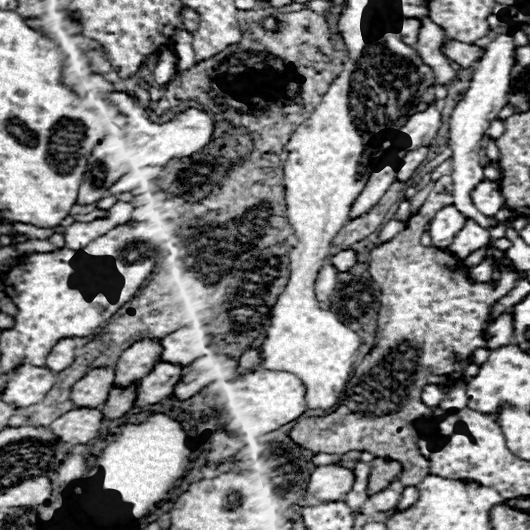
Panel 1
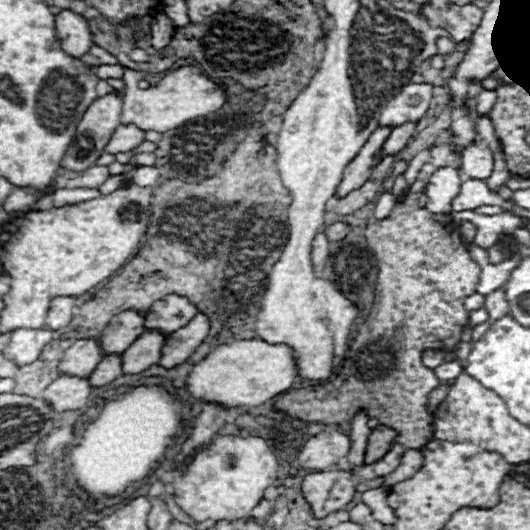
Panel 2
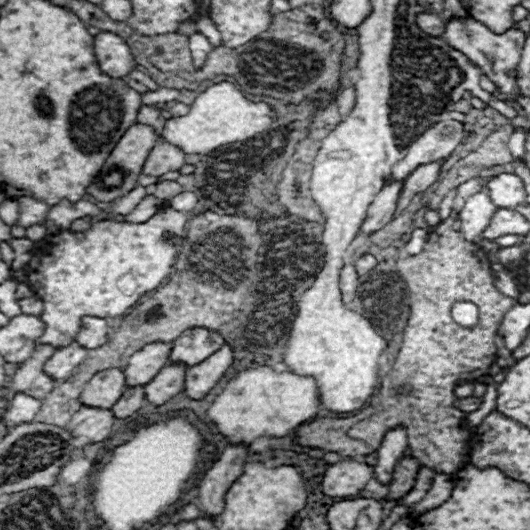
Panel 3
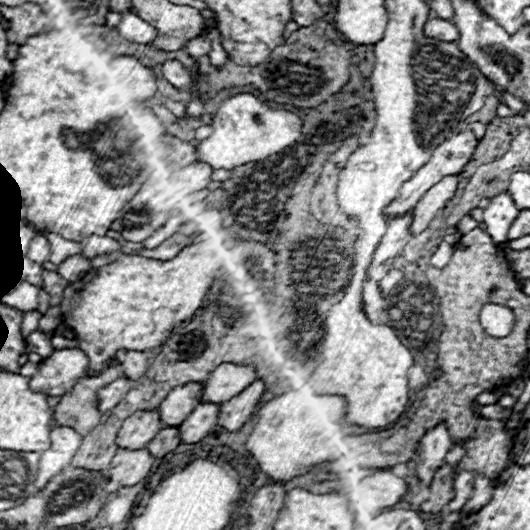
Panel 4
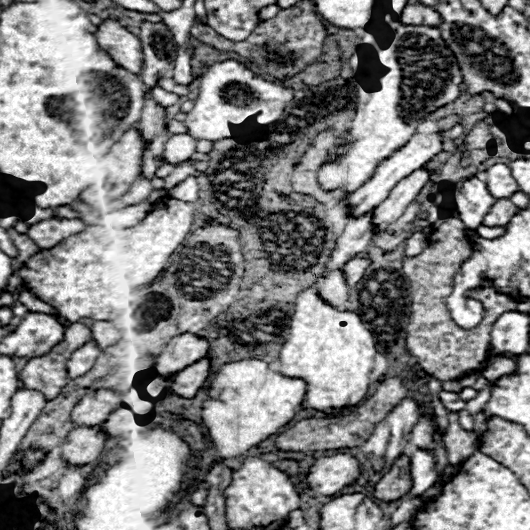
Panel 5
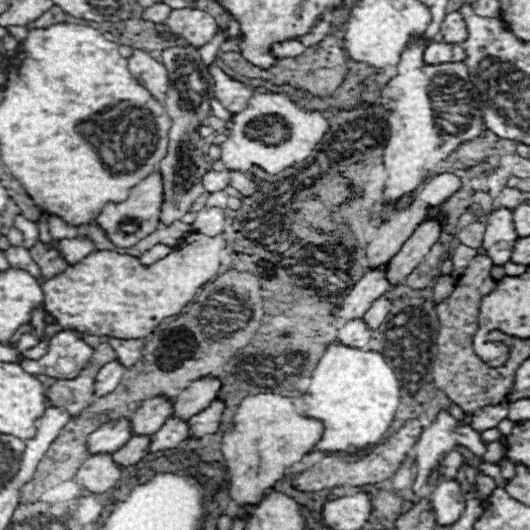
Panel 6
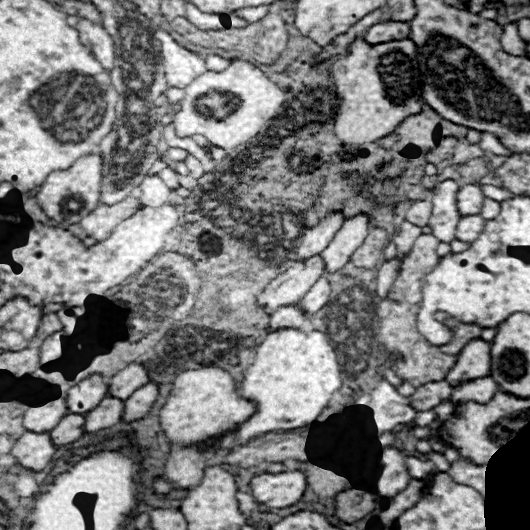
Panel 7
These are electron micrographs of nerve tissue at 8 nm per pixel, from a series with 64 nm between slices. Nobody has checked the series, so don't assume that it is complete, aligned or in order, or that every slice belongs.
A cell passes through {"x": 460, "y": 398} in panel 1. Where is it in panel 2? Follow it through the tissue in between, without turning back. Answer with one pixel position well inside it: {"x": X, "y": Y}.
{"x": 445, "y": 372}

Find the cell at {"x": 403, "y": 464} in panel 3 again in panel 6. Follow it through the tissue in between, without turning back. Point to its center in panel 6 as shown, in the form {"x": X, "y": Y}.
{"x": 420, "y": 523}

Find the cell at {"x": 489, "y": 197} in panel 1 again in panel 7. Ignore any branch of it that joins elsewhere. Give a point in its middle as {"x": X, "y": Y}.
{"x": 470, "y": 199}

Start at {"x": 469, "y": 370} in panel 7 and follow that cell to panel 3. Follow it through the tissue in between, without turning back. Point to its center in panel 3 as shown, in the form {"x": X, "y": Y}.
{"x": 513, "y": 331}

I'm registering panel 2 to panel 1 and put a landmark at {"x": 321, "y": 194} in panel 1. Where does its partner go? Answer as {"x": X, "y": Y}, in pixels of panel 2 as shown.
{"x": 316, "y": 160}

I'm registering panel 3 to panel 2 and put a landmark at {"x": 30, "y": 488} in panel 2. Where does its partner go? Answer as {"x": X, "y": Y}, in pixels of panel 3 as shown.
{"x": 57, "y": 511}

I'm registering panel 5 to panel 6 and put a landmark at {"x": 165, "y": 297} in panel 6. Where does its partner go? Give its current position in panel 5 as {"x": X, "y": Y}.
{"x": 136, "y": 264}

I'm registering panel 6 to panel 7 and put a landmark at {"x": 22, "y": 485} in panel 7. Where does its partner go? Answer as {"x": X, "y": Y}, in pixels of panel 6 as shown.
{"x": 82, "y": 514}

